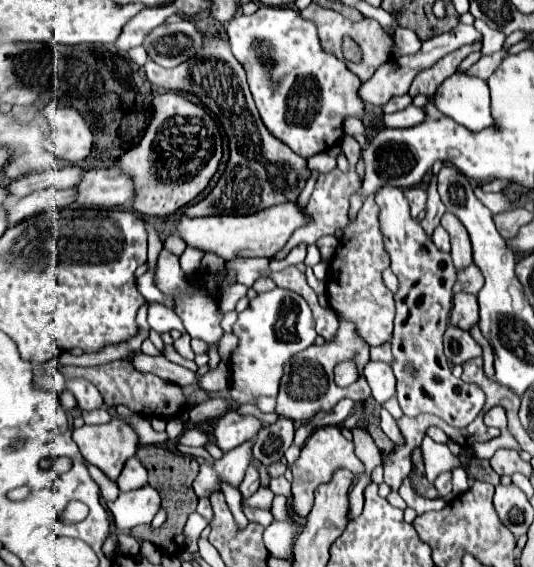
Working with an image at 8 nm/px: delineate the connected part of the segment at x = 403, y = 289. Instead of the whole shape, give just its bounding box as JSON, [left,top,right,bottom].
[377,188,485,428]

